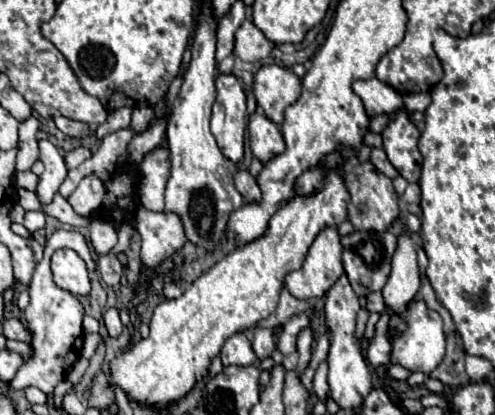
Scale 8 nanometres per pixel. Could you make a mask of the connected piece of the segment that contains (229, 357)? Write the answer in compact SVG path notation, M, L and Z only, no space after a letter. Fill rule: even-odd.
M234 333L230 339L226 339L220 357L224 365L244 365L246 367L258 361L252 349L252 341L248 339L246 333Z

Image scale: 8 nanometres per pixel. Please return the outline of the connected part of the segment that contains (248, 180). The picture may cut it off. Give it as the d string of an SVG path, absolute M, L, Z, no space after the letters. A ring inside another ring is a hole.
M238 169L238 171L236 171L234 183L236 183L236 189L242 193L242 197L244 197L246 201L260 201L258 183L256 183L256 179L254 179L246 169Z

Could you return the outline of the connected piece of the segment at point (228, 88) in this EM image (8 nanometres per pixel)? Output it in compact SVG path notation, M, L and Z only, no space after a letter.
M230 73L216 77L216 103L212 107L212 135L220 145L220 151L234 163L244 155L244 131L246 131L246 95L238 79Z

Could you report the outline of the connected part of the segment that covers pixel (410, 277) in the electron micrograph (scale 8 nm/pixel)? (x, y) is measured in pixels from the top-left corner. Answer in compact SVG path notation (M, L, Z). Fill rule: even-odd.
M408 233L398 237L398 249L392 257L392 273L382 289L384 303L390 307L390 313L404 309L408 301L414 299L420 287L420 269L414 241Z

